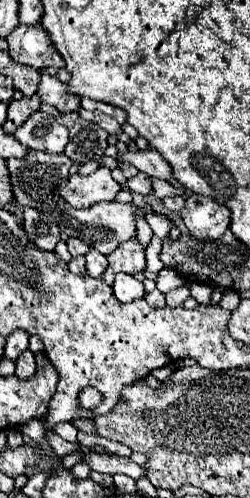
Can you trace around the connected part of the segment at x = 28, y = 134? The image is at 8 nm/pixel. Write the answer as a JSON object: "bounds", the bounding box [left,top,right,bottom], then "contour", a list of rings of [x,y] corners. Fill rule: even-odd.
{"bounds":[17,110,67,154],"contour":[[[41,110],[33,112],[17,130],[17,140],[31,148],[41,152],[53,152],[59,154],[67,146],[67,128],[63,128],[51,114],[45,114]]]}

